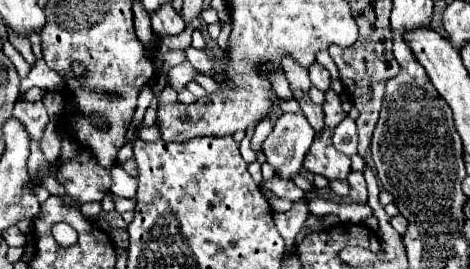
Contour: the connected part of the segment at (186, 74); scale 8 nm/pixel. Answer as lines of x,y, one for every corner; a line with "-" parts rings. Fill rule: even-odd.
184,61
176,67
172,67
166,77
168,77
168,85
172,85
180,93
186,87
186,83
190,83
194,79
194,67
190,65
190,61

